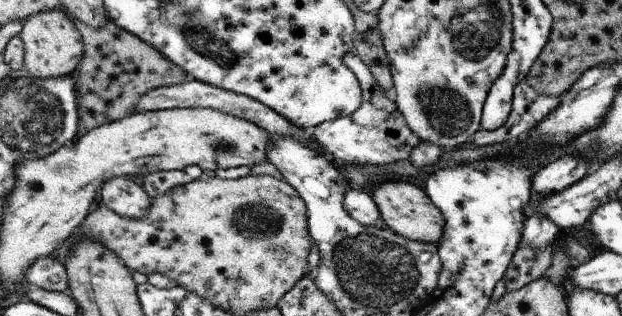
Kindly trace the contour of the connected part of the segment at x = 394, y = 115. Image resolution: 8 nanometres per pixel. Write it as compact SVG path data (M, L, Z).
M355 51L346 53L343 62L355 74L361 86L361 105L348 116L323 122L311 130L313 144L335 162L383 166L408 160L411 150L421 140L409 129L397 106L387 98L358 54Z

